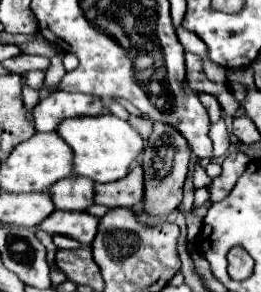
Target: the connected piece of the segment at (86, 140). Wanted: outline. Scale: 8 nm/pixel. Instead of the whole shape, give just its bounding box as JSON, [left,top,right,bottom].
[57,113,145,183]

